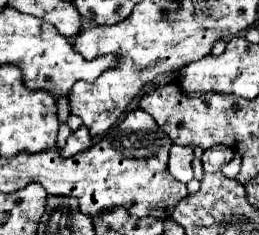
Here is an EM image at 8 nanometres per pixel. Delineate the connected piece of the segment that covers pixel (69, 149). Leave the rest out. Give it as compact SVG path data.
M82 126L82 128L78 128L78 130L74 130L70 136L68 136L68 140L66 140L66 144L58 150L62 156L74 156L76 152L82 152L84 148L90 148L92 146L92 136L88 134L88 130Z

